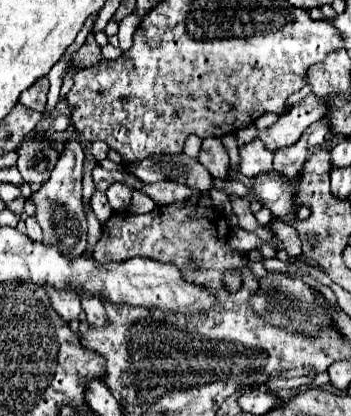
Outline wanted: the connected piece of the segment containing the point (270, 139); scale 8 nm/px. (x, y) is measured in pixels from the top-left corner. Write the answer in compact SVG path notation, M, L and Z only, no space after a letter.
M306 96L302 102L298 102L290 114L280 116L276 120L276 124L272 124L266 130L258 130L255 124L248 125L248 128L242 128L238 132L238 144L244 146L252 140L262 140L262 144L276 152L280 148L292 146L294 142L298 142L298 138L302 136L302 132L316 120L322 120L324 116L324 104L320 104L320 100L316 100L316 96Z

